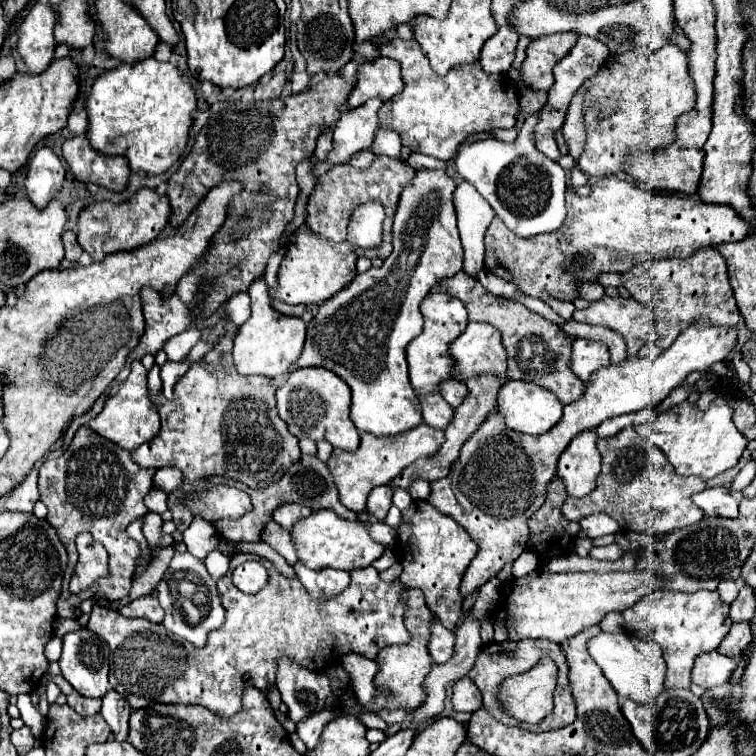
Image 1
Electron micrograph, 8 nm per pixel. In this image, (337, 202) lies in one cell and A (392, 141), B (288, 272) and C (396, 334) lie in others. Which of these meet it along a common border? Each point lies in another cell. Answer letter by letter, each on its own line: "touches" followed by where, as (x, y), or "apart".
A: touches (387, 155)
B: touches (323, 235)
C: touches (395, 213)

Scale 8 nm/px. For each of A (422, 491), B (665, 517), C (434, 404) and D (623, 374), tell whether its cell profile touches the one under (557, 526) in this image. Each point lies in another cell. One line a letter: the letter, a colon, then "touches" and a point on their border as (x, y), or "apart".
A: apart
B: touches (562, 512)
C: apart
D: touches (535, 511)

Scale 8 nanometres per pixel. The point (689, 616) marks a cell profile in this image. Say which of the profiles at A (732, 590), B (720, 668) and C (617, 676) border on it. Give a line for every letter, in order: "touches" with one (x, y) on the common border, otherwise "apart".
A: touches (721, 599)
B: touches (695, 659)
C: touches (664, 661)

